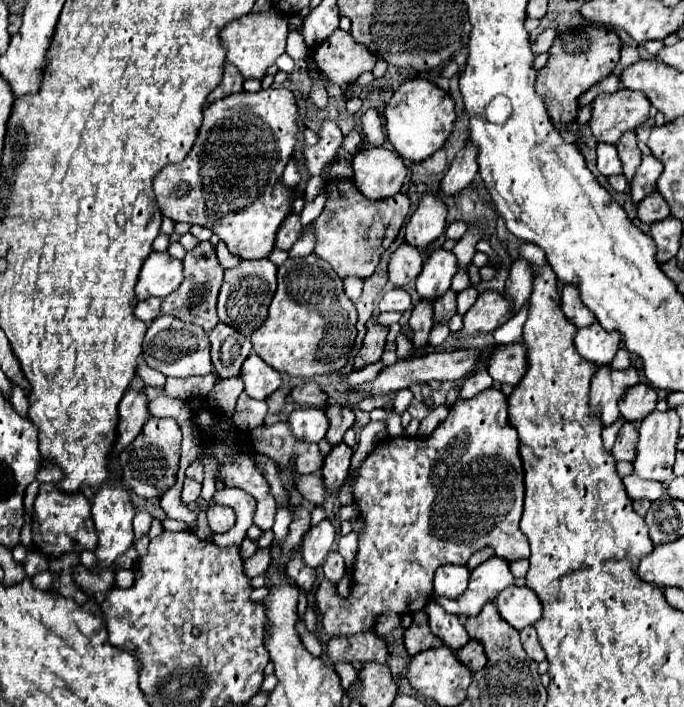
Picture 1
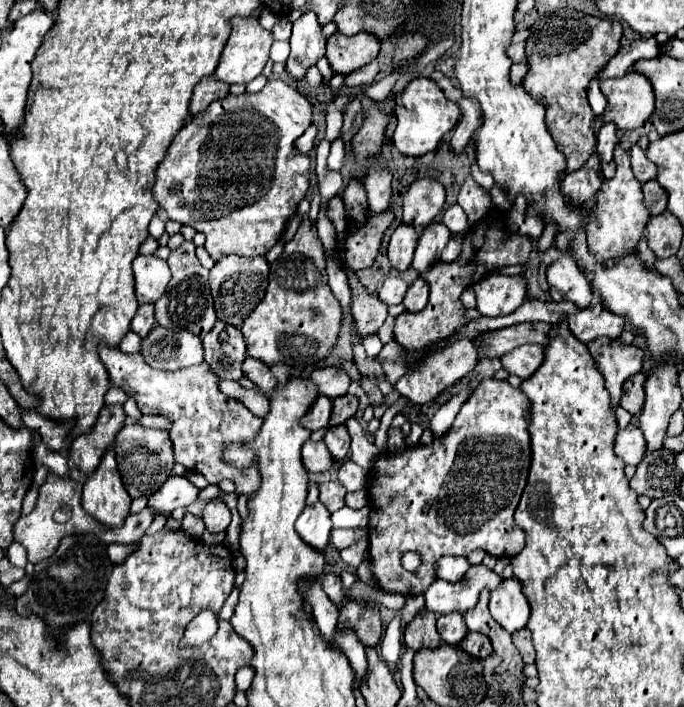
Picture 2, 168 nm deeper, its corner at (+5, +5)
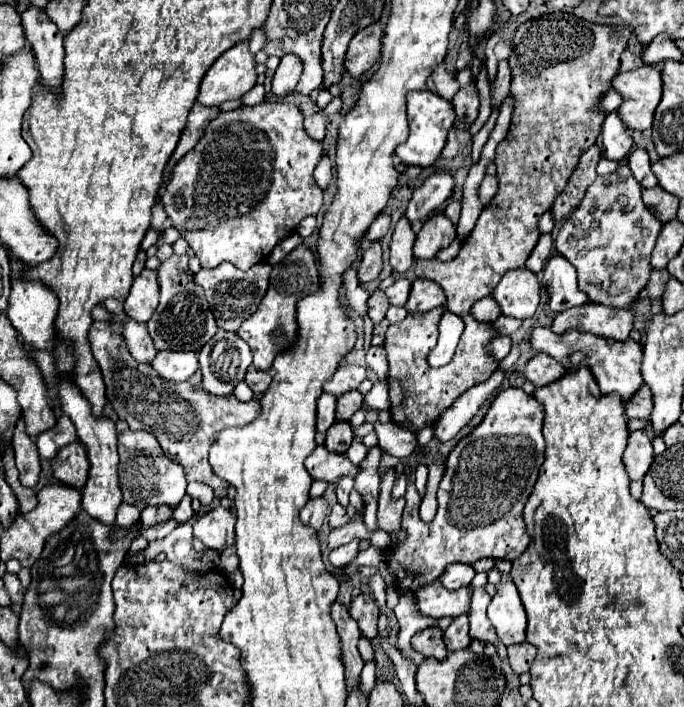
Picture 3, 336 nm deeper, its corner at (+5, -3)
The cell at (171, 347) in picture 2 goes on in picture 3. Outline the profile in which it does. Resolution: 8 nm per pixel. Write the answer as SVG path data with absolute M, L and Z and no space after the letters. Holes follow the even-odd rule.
M160 351L152 361L152 367L162 379L182 383L198 371L198 357L194 351Z

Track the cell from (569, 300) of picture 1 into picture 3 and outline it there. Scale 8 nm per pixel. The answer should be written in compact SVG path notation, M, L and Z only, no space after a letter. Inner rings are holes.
M552 255L544 269L544 287L550 297L550 309L560 313L570 307L580 307L588 301L588 297L578 289L576 269L562 255Z

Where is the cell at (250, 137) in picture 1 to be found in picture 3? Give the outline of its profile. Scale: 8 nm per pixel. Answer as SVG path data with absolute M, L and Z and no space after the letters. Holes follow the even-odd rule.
M264 101L254 107L220 113L210 121L198 145L172 169L172 177L160 199L172 225L188 241L204 269L228 261L238 269L248 271L252 265L266 259L292 229L296 231L304 217L320 211L322 189L314 181L314 169L324 155L324 145L306 135L302 121L304 115L298 107L280 101Z

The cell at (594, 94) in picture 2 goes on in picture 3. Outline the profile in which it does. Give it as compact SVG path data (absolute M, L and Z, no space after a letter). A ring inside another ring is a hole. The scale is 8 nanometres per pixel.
M610 89L610 91L608 91L604 97L602 97L602 101L600 101L600 107L602 107L606 113L610 113L610 111L616 111L622 101L622 95L614 89Z

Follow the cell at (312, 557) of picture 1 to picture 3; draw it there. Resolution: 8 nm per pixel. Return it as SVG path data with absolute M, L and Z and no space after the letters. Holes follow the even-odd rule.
M318 497L318 499L308 499L306 505L302 507L300 511L300 521L304 525L310 525L314 527L316 531L324 525L324 519L328 515L328 501L324 497Z

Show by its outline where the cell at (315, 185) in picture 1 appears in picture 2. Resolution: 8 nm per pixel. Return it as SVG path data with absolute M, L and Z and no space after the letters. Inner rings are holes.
M306 215L294 239L284 245L282 255L270 263L266 295L240 327L248 345L248 355L268 365L280 361L292 367L316 365L324 361L338 343L340 323L342 307L328 285L324 247Z

